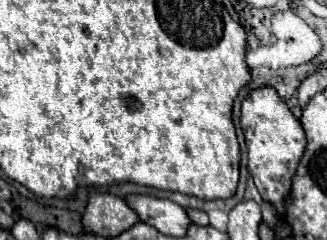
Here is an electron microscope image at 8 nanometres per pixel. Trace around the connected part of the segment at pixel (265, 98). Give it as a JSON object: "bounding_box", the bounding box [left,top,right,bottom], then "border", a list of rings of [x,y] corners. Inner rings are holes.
{"bounding_box":[240,85,306,215],"border":[[[268,85],[250,91],[250,95],[242,101],[240,125],[248,145],[248,171],[252,173],[262,199],[274,203],[278,213],[284,215],[284,199],[290,193],[296,165],[306,149],[304,129],[288,105],[280,99],[276,89]]]}

